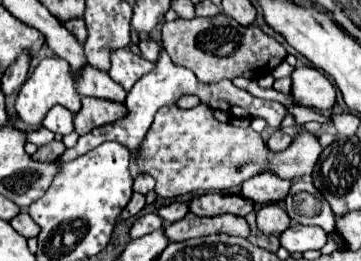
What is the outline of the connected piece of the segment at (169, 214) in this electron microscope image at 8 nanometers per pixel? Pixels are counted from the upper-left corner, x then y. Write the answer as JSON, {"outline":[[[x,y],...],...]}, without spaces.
{"outline":[[[170,202],[170,204],[166,204],[166,206],[162,206],[158,210],[158,214],[162,216],[162,220],[166,220],[166,222],[178,222],[188,212],[190,212],[190,208],[188,208],[186,202]]]}

